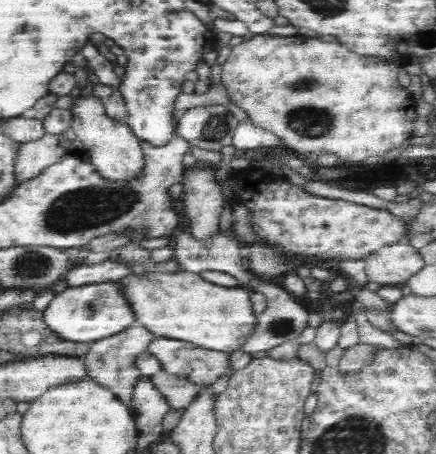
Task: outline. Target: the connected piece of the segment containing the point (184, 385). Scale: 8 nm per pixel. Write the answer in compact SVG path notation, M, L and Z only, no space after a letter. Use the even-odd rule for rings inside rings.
M162 368L160 372L145 378L166 399L170 409L184 408L184 406L192 402L194 394L196 394L196 385L192 381L184 377L174 376Z

